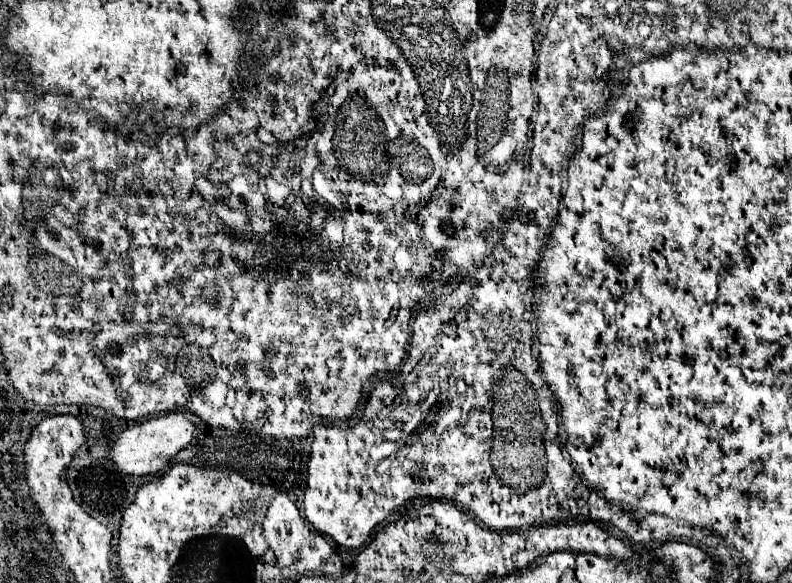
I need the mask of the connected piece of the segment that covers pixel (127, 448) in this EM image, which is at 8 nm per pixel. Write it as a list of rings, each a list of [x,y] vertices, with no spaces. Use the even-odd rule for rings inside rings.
[[[171,412],[167,416],[151,418],[139,426],[131,426],[131,428],[123,430],[117,436],[117,442],[111,446],[109,456],[111,456],[111,462],[115,462],[119,472],[133,474],[133,476],[157,474],[159,470],[163,470],[169,464],[173,454],[177,454],[179,450],[183,450],[185,446],[189,446],[193,442],[195,434],[197,432],[193,428],[193,422],[187,420],[187,414]]]

